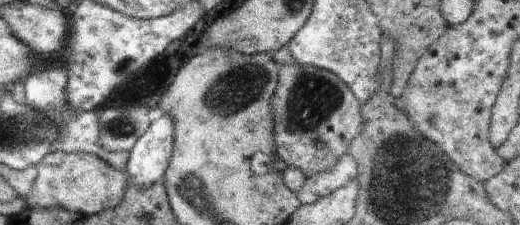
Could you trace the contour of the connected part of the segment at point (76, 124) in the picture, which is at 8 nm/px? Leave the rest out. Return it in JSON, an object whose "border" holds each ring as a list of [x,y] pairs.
{"border":[[[55,62],[49,64],[47,69],[33,73],[23,82],[25,90],[25,104],[32,111],[38,113],[47,123],[54,123],[58,127],[56,137],[50,142],[51,151],[63,151],[68,153],[93,153],[102,161],[115,168],[126,170],[128,152],[117,151],[108,153],[98,143],[98,118],[93,111],[80,111],[68,101],[68,68],[65,64]]]}

